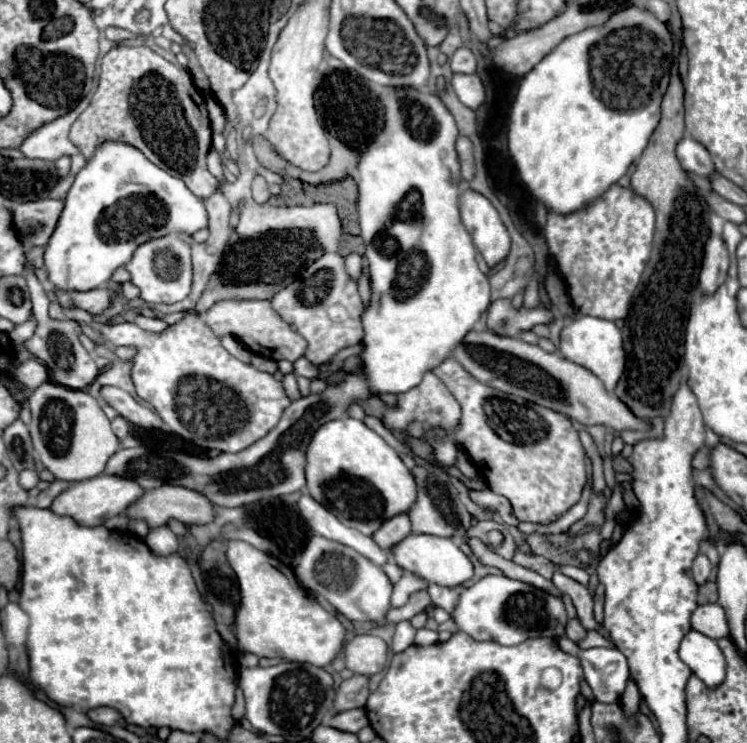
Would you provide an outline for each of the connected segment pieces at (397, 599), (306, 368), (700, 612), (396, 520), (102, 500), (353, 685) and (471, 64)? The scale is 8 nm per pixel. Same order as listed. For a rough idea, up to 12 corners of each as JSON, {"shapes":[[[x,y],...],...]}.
{"shapes":[[[403,573],[393,587],[391,605],[403,607],[427,583],[415,573]],[[305,357],[295,361],[293,373],[313,379],[319,369]],[[705,603],[691,627],[711,639],[729,637],[725,609]],[[407,513],[387,519],[373,535],[379,547],[391,549],[411,533]],[[127,477],[71,483],[51,505],[95,527],[145,495]],[[353,675],[335,695],[335,713],[365,707],[367,677]],[[461,47],[451,57],[453,73],[473,75],[477,59]]]}

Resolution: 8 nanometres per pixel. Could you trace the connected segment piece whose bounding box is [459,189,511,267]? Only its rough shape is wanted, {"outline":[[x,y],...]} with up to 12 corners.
{"outline":[[471,189],[461,219],[489,267],[503,261],[511,237],[491,201]]}

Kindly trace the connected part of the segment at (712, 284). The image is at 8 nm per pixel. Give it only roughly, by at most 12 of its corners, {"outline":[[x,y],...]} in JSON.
{"outline":[[711,233],[703,247],[699,287],[713,293],[727,277],[729,253]]}

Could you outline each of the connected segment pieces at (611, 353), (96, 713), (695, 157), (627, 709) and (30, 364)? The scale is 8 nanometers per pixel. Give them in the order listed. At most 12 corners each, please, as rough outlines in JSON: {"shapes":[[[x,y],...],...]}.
{"shapes":[[[577,317],[559,353],[595,373],[607,391],[625,365],[613,321]],[[109,707],[87,713],[97,723],[111,727],[119,721],[119,713]],[[689,135],[677,143],[685,171],[709,177],[715,171],[709,151]],[[629,681],[621,697],[627,717],[639,711],[639,693],[635,681]],[[25,359],[15,379],[27,389],[47,381],[47,369],[37,359]]]}

